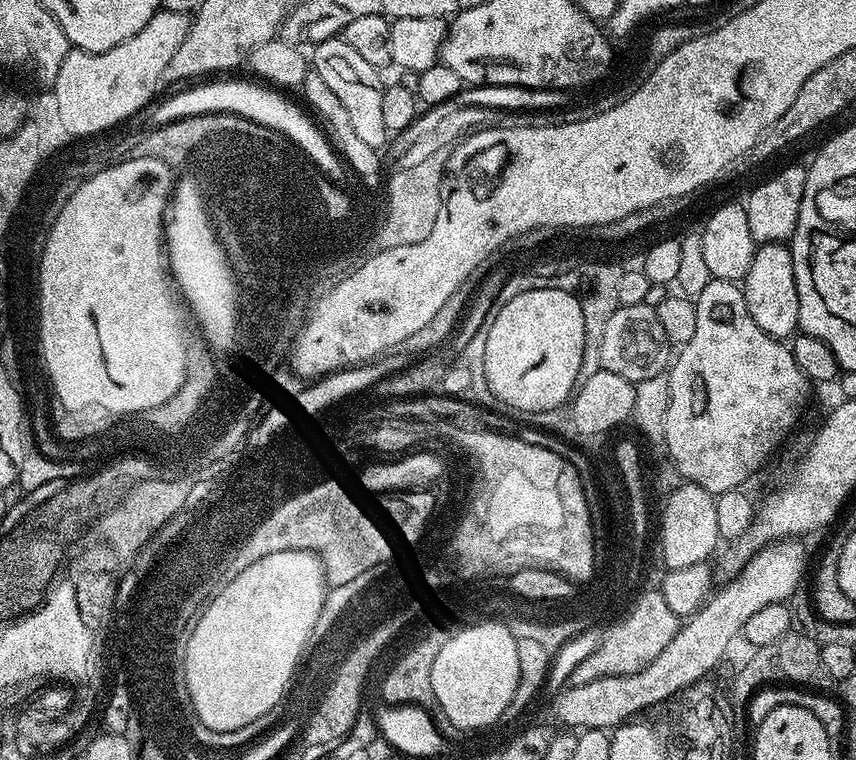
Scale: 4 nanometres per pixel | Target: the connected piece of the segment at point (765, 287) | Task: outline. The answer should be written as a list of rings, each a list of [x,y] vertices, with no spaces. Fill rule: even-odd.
[[[787,243],[761,244],[757,247],[750,262],[750,270],[742,281],[742,291],[746,306],[750,310],[750,318],[754,318],[754,322],[766,334],[770,334],[775,340],[787,341],[799,329],[800,303],[794,282],[794,258]]]

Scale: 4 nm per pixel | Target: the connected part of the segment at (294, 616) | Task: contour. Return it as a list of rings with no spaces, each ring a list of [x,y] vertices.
[[[282,550],[278,554],[266,554],[266,558],[259,558],[252,565],[248,565],[225,589],[208,604],[204,612],[199,616],[197,625],[194,626],[193,633],[190,634],[189,645],[186,646],[184,662],[184,687],[188,689],[188,699],[192,702],[192,708],[196,711],[196,717],[202,721],[212,732],[238,730],[254,718],[262,718],[271,713],[271,708],[279,702],[284,696],[284,691],[289,690],[293,683],[294,677],[298,672],[296,663],[300,660],[300,655],[304,652],[304,647],[310,644],[312,640],[312,631],[316,624],[321,620],[322,613],[325,611],[326,591],[326,574],[322,569],[321,561],[314,552],[299,552],[298,550]]]

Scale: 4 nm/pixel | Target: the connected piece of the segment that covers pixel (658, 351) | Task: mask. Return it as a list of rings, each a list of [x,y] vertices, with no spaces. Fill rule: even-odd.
[[[644,303],[635,304],[634,306],[621,304],[618,310],[614,310],[610,322],[606,322],[606,330],[602,330],[600,367],[610,370],[610,374],[618,374],[621,378],[626,378],[632,384],[641,384],[643,380],[665,375],[673,356],[674,345],[670,343],[666,338],[666,333],[662,331],[662,322],[658,322],[656,309]]]

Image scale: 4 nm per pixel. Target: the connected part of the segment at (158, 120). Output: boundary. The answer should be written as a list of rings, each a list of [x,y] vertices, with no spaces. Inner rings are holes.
[[[228,78],[217,79],[220,80],[217,84],[200,82],[195,86],[185,87],[188,88],[185,92],[180,92],[177,96],[162,101],[160,105],[157,103],[151,109],[151,112],[153,111],[151,123],[156,126],[163,126],[188,116],[206,115],[208,113],[236,113],[237,116],[244,116],[248,120],[254,120],[283,133],[320,171],[325,174],[332,174],[331,172],[336,168],[336,160],[338,164],[338,156],[329,137],[319,127],[316,129],[290,101],[283,100],[280,97],[283,95],[279,91],[268,86],[261,86],[259,83],[256,83],[257,85],[247,84],[244,80],[224,79]],[[196,86],[197,88],[192,88]],[[259,86],[264,88],[259,88]]]

